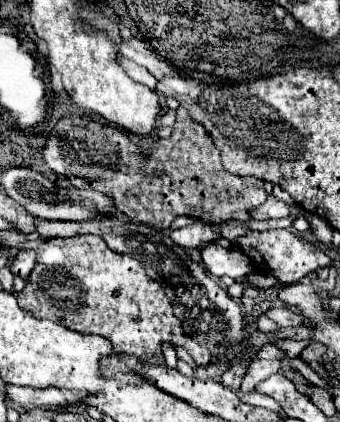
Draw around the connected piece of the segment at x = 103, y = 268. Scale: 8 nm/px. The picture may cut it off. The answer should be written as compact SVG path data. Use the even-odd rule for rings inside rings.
M75 235L69 239L49 239L43 243L37 249L37 265L31 271L31 279L27 277L27 285L17 295L17 301L21 309L31 311L37 319L51 319L85 335L101 335L113 343L117 353L133 355L149 365L165 363L163 343L185 347L199 366L211 363L210 351L183 333L181 321L173 315L171 301L163 293L163 287L145 273L137 259L111 251L97 235Z

